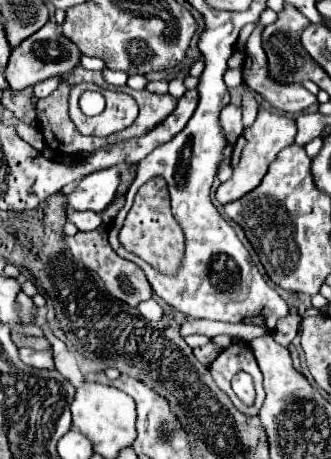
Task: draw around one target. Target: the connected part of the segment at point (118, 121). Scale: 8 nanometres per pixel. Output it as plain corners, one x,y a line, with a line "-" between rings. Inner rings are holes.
80,82
80,84
72,86
72,90
70,90
70,118
82,134
108,136
108,134
128,128
136,120
136,116
138,116
138,106
128,94
110,92
96,84
86,84
86,82
-
84,90
96,90
106,98
106,108
102,114
94,116
94,118
88,118
86,114
82,114
80,106
78,106
78,98

